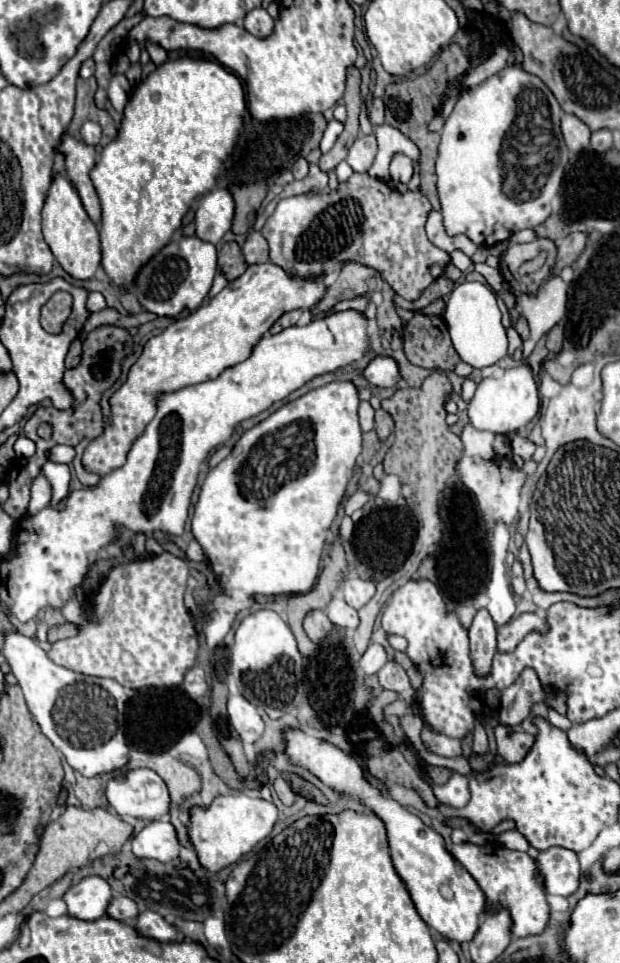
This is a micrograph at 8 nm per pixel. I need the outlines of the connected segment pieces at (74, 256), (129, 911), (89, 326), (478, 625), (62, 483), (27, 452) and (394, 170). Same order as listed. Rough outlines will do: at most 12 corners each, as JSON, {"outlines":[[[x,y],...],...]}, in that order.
{"outlines":[[[65,173],[53,175],[41,217],[61,267],[91,279],[99,231]],[[117,895],[107,915],[135,925],[139,909],[133,899]],[[107,307],[86,321],[79,336],[95,327],[115,325],[121,317],[117,309]],[[479,609],[469,627],[477,677],[491,673],[497,625]],[[47,461],[43,475],[51,483],[49,505],[69,495],[69,467]],[[21,431],[13,449],[17,457],[33,457],[35,441]],[[395,155],[391,161],[391,179],[409,183],[413,161],[407,155]]]}

